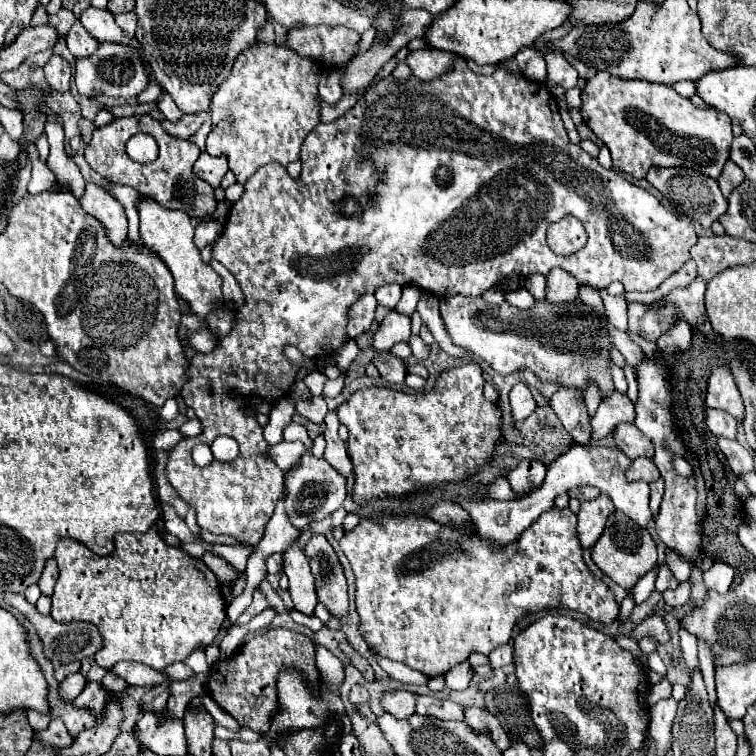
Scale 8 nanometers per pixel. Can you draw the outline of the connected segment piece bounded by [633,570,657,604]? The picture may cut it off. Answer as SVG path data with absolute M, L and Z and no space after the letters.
M651 570L637 582L637 586L633 588L633 598L637 604L651 596L651 592L655 590L655 578L657 578L657 570Z

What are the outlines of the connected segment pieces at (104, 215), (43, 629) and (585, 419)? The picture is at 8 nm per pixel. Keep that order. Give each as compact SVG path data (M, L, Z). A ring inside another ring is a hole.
M95 182L85 184L85 192L79 198L81 208L87 210L87 214L95 216L97 220L103 222L103 226L109 230L109 240L115 246L125 244L125 234L127 234L127 218L123 212L121 202L103 186Z
M5 594L5 602L11 604L15 610L19 610L21 614L25 614L33 626L37 628L43 646L45 646L45 654L47 658L51 658L53 662L61 662L61 664L69 664L73 660L83 660L83 658L93 658L93 654L97 654L97 650L101 650L101 632L97 630L97 626L93 626L91 622L53 622L51 616L43 616L37 612L37 608L33 604L29 604L25 600L23 594Z
M561 386L549 400L549 406L577 444L591 444L591 416L577 390Z

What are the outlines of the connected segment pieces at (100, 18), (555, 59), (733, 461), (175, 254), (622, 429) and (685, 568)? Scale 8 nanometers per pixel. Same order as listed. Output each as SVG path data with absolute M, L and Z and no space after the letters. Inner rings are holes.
M87 8L85 12L81 12L79 22L85 26L85 30L97 38L99 42L105 40L113 40L113 42L123 42L123 44L131 44L137 46L135 38L129 38L123 34L123 30L115 24L113 14L109 14L109 10L97 10L97 8Z
M559 52L545 54L545 62L547 62L547 82L559 84L565 90L577 86L577 70Z
M717 438L717 444L735 474L753 470L753 458L747 448L743 448L741 444L737 444L735 440L729 440L729 438Z
M143 198L139 202L139 218L141 218L141 240L147 248L151 248L171 270L173 278L175 278L175 290L181 298L185 298L191 308L195 310L195 314L199 316L207 316L211 312L211 308L219 306L225 302L221 286L223 286L223 278L201 260L201 252L197 250L197 246L193 246L193 224L191 218L185 212L175 212L175 210L167 210L163 206L159 206L155 200L151 198Z
M619 424L615 430L617 448L623 450L631 460L633 458L653 458L653 444L641 434L635 424Z
M667 548L667 552L669 552L669 558L667 558L667 564L671 566L671 572L675 574L675 578L683 584L683 582L687 582L689 580L689 574L691 574L691 564L689 562L685 562L685 560L681 560L673 550L669 550Z

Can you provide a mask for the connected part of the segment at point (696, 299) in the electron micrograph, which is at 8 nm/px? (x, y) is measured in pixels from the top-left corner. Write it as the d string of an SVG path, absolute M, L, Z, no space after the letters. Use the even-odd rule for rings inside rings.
M699 276L697 280L693 280L691 286L677 288L677 290L669 292L665 300L657 300L653 304L631 302L629 304L629 330L637 332L641 338L659 338L663 332L667 332L677 322L677 318L685 318L693 328L709 334L709 338L713 340L715 332L713 332L713 328L709 324L709 318L705 314L705 304L703 304L705 290L707 290L707 282Z

